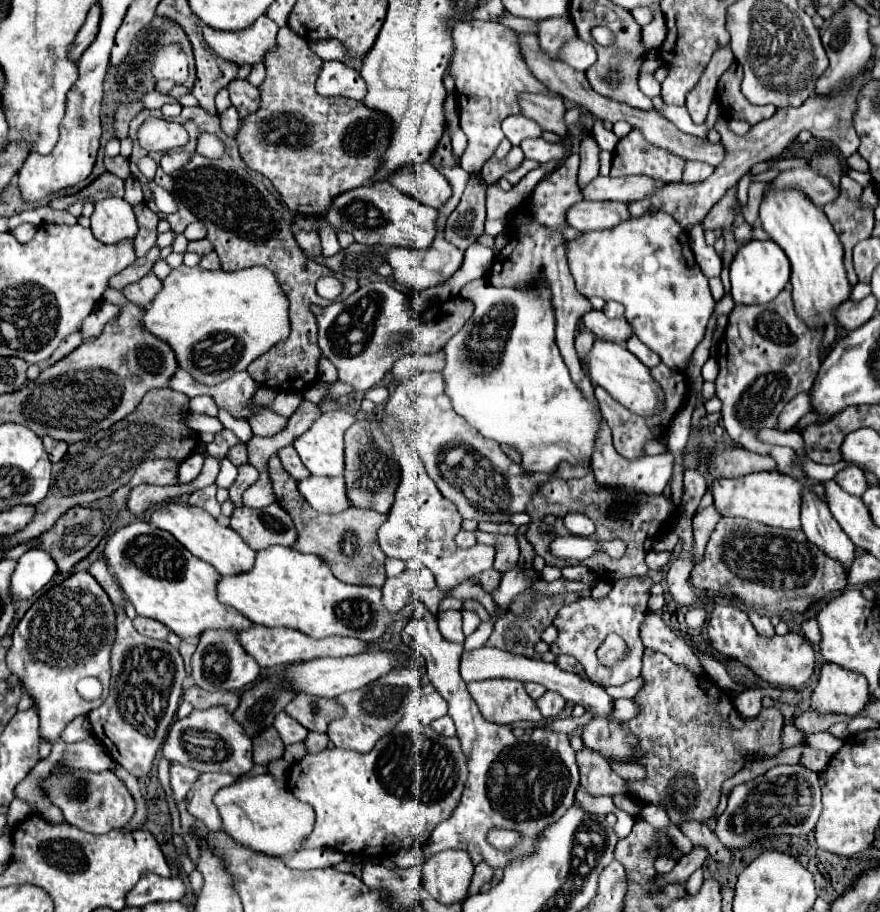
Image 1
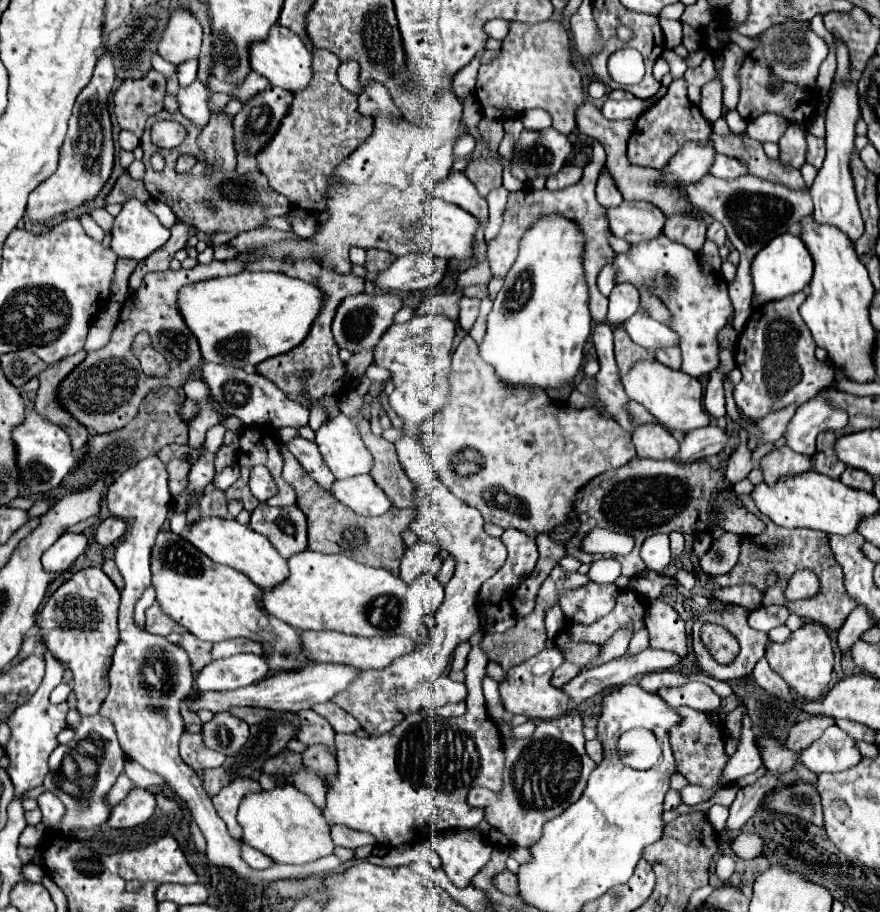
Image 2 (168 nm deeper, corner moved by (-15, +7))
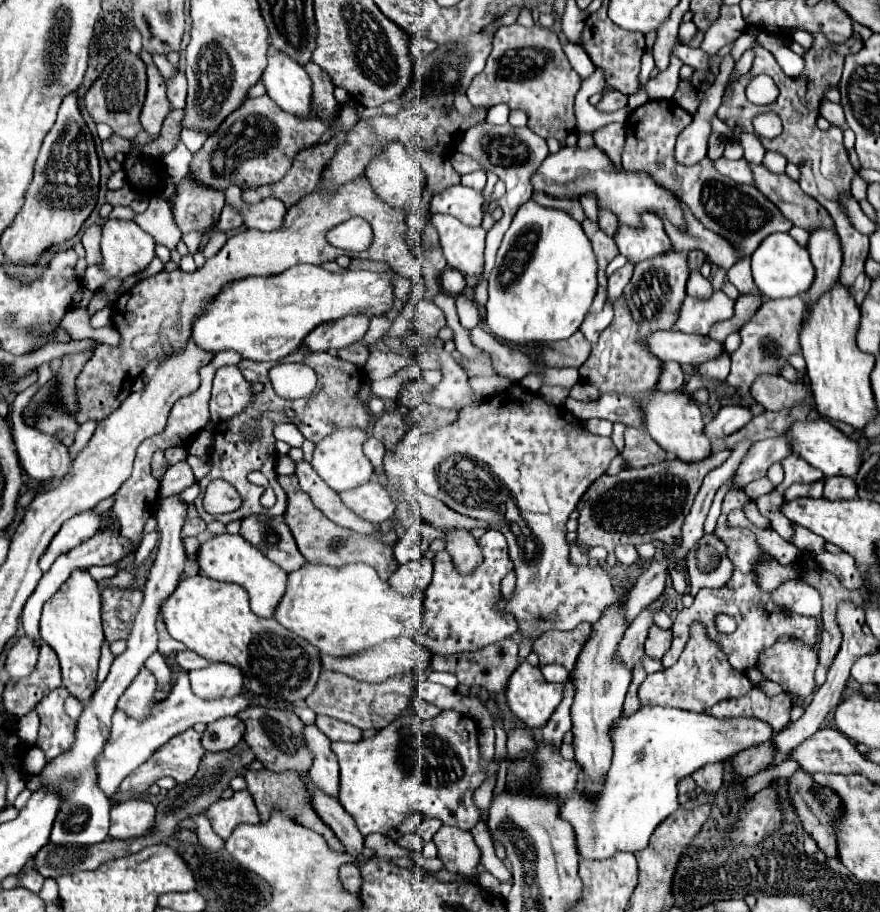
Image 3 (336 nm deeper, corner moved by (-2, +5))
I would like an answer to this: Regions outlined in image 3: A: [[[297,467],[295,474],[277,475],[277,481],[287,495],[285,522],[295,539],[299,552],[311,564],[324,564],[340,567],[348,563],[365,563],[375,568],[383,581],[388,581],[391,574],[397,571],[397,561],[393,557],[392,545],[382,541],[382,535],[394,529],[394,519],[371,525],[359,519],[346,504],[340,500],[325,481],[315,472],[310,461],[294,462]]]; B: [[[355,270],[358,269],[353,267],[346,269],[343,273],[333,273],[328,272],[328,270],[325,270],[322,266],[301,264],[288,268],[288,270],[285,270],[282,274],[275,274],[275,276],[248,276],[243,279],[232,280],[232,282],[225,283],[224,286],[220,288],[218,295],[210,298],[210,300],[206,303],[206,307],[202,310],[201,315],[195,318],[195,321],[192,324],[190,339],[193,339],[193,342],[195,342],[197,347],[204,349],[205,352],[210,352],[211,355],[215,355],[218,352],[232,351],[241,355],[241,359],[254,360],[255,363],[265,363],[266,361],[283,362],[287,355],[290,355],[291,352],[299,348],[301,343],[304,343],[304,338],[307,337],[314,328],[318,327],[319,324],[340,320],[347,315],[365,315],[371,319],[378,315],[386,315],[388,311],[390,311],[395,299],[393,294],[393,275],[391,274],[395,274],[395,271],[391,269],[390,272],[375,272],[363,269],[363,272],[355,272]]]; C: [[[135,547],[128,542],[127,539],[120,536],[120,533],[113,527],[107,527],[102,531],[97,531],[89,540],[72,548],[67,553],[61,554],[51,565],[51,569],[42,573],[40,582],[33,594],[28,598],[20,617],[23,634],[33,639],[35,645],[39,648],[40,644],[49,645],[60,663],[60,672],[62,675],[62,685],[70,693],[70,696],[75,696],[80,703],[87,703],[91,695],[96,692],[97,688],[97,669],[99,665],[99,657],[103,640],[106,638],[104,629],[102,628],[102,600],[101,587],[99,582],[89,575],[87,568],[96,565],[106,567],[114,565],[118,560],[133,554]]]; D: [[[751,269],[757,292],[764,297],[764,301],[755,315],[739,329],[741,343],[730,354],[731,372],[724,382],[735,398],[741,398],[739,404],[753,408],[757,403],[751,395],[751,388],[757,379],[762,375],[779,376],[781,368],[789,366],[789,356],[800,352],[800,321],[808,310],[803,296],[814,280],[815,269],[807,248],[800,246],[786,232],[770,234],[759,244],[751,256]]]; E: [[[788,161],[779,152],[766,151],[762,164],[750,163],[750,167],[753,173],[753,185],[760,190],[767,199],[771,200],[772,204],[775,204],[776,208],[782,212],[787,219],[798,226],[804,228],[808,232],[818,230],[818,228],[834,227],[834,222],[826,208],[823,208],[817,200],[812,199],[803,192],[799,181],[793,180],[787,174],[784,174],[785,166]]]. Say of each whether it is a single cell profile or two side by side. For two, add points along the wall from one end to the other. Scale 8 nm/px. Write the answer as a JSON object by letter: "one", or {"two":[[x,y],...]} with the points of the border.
{"A":{"two":[[296,474],[300,487],[308,497],[336,523],[366,534],[375,531],[374,525]]},"B":"one","C":{"two":[[85,569],[75,569],[42,604],[38,624],[39,636],[42,642]]},"D":{"two":[[802,296],[798,294],[775,299],[764,299]]},"E":{"two":[[762,162],[768,169],[777,173],[783,173]]}}

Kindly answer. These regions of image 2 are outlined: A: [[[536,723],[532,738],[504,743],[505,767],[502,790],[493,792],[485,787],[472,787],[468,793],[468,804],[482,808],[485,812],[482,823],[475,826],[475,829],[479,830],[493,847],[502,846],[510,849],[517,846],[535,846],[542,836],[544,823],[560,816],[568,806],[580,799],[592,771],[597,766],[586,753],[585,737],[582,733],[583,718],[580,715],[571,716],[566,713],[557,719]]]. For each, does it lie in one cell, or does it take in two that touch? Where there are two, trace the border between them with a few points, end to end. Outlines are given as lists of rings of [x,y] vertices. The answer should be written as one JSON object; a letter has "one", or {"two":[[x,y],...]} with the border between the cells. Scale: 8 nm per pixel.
{"A":"one"}

